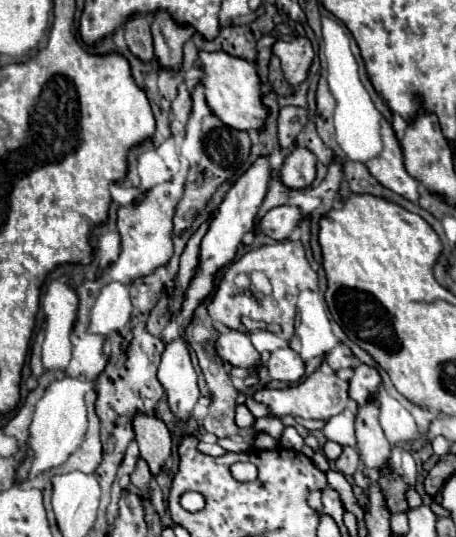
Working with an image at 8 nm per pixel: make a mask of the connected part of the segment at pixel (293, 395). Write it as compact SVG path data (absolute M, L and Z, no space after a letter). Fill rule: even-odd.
M316 370L314 374L310 374L310 378L302 380L296 386L284 388L284 390L270 390L270 388L262 388L254 394L254 400L266 404L274 416L300 416L300 418L318 418L318 420L328 420L336 414L340 414L346 404L348 404L348 382L340 380L336 374L324 374L320 370Z

